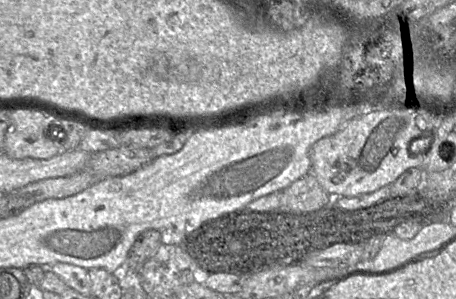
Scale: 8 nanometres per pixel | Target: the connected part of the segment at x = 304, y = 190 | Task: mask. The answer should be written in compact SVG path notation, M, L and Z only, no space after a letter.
M312 173L293 182L281 191L280 209L299 215L316 211L328 204L328 193Z

